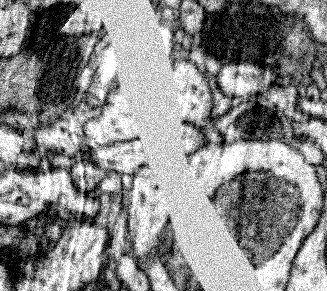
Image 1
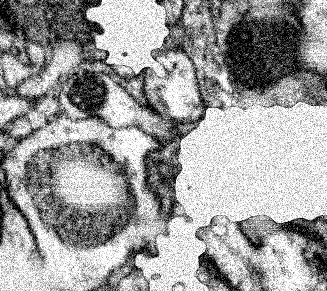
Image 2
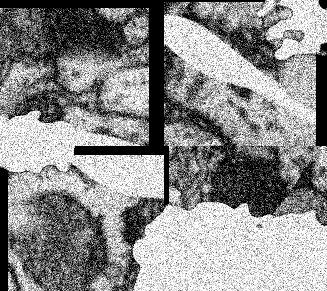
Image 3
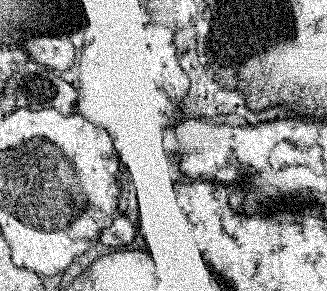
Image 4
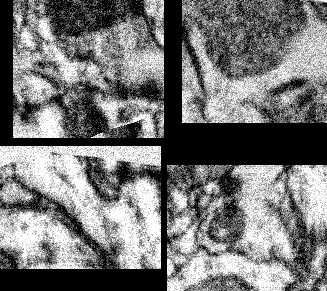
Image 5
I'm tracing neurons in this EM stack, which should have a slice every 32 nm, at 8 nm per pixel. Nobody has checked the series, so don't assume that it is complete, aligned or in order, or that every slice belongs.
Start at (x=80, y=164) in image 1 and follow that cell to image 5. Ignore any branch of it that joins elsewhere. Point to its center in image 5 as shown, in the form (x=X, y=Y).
(x=26, y=88)

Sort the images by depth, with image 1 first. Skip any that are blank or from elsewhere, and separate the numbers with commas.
1, 4, 3, 2, 5

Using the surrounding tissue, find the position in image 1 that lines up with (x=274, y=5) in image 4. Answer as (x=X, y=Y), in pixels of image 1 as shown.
(x=46, y=18)

